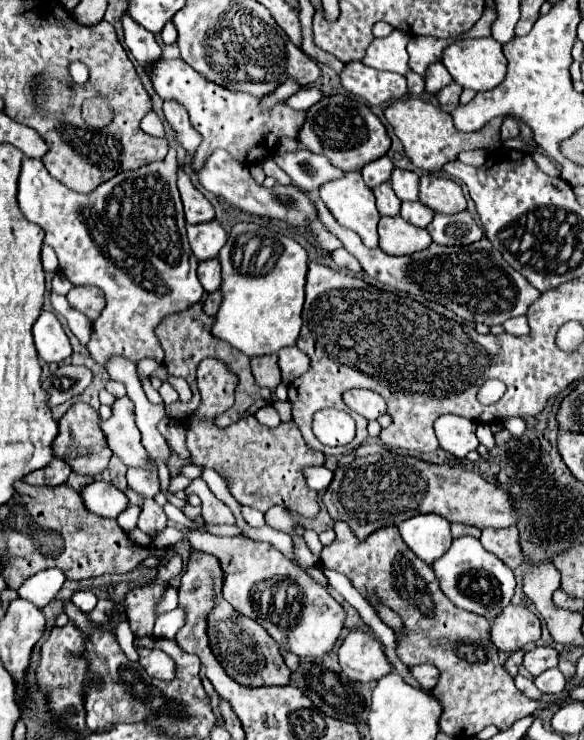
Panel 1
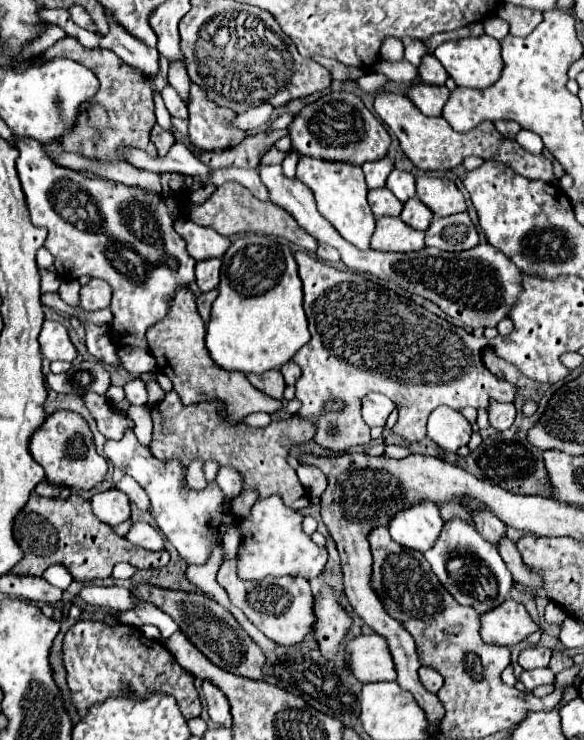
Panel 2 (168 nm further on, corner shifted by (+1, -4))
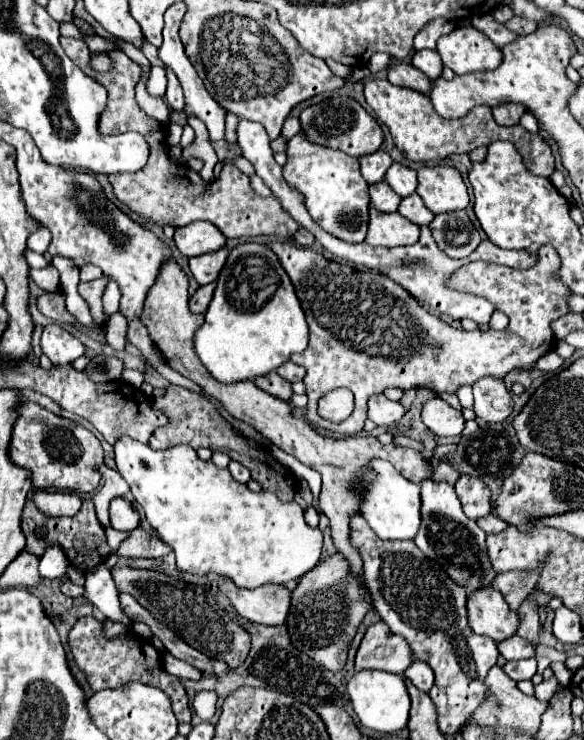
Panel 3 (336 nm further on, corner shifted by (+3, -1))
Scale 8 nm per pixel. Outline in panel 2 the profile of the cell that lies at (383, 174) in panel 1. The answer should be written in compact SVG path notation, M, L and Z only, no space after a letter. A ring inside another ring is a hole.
M382 158L382 160L362 164L362 170L366 174L368 188L382 188L382 186L386 186L388 174L394 170L394 164L390 158Z

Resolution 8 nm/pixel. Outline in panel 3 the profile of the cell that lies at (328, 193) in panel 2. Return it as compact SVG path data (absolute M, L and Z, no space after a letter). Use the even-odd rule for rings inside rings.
M302 133L294 135L288 141L286 149L288 161L282 167L286 183L304 197L304 205L310 217L330 235L348 241L360 243L366 239L368 231L368 183L360 173L356 157L350 157L338 149L310 143Z

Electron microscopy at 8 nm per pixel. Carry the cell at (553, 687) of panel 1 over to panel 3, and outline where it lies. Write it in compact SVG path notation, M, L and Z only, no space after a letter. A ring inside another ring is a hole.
M536 657L532 659L520 659L520 661L506 661L502 671L514 679L514 681L522 681L522 679L532 679L536 673Z

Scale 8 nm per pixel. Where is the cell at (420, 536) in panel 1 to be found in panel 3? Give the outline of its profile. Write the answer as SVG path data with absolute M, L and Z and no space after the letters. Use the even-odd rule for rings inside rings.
M372 459L352 477L352 489L358 491L360 509L358 513L366 519L372 531L380 539L414 539L420 527L420 487L408 479L404 479L388 461ZM374 473L374 479L366 479L362 475Z

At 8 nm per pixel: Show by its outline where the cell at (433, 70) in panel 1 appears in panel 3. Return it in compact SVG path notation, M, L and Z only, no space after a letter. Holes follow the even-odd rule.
M432 49L416 51L412 55L412 65L416 69L420 69L422 73L426 73L430 79L436 79L442 75L442 59L440 59L438 51L432 51Z

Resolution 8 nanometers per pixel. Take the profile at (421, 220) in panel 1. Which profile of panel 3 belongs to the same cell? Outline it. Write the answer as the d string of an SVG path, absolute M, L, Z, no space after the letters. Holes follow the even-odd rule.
M416 193L402 199L398 213L416 225L428 225L434 219L434 213L430 209L426 209L426 205L422 203L422 199Z

